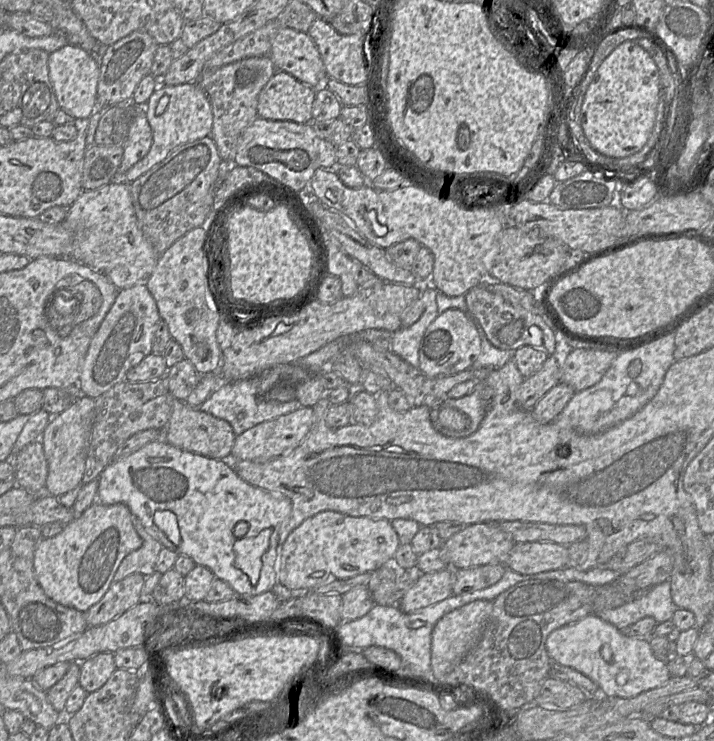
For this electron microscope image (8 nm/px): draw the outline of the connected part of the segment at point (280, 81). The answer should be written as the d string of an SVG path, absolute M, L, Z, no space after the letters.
M276 71L258 96L258 116L264 119L294 121L306 124L312 121L316 90L284 71Z

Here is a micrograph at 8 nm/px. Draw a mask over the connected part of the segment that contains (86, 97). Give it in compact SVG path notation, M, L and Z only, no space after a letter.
M68 44L49 54L48 70L59 108L83 125L97 108L97 86L100 74L97 57L79 46Z

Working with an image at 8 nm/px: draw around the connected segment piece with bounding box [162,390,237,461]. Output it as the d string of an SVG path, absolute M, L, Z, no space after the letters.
M168 390L168 403L171 406L169 421L162 432L162 438L169 444L197 453L205 457L230 461L231 451L236 439L232 426L199 408L192 408L185 401L176 399Z

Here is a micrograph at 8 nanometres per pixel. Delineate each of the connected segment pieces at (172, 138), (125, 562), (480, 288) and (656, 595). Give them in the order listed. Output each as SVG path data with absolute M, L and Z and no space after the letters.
M160 82L160 86L150 96L144 109L152 129L153 143L148 154L123 177L117 179L125 183L132 183L148 172L153 166L162 162L176 147L211 135L212 107L205 91L198 82L176 86L167 86Z
M134 516L133 526L137 534L143 540L143 544L139 549L129 553L122 560L113 578L115 582L133 573L140 573L145 577L153 574L155 572L155 564L158 555L164 547L146 531L142 523Z
M484 283L470 289L464 297L467 313L494 347L500 350L515 351L522 346L533 346L543 349L549 356L555 352L556 331L562 335L563 333L545 315L513 307L501 295L489 291Z
M664 581L633 596L619 607L592 614L597 614L622 630L644 617L654 618L657 623L672 620L676 609L671 597L670 582Z

